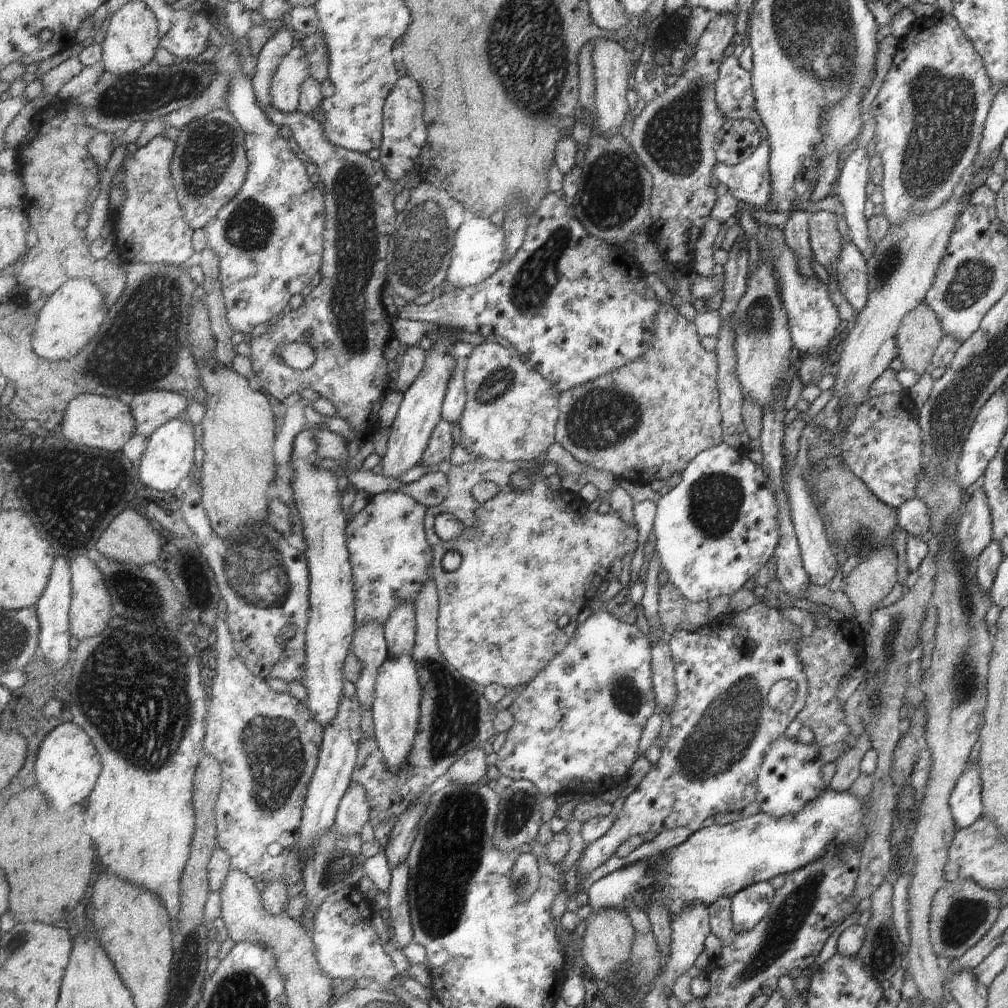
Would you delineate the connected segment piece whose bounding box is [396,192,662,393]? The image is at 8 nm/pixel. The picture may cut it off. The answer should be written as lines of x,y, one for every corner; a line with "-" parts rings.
551,192
530,214
524,246
509,262
504,263
499,272
484,283
449,290
426,305
408,303
399,306
396,315
412,321
425,320
451,330
477,332
484,338
506,338
562,393
625,368
641,358
655,340
661,305
635,257
620,245
609,244
609,241
593,236
574,214
571,201

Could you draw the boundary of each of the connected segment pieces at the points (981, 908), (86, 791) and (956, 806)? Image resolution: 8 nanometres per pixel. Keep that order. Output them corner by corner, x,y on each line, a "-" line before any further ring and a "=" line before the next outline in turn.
972,880
945,881
933,896
928,916
929,942
931,942
933,954
936,958
957,960
978,940
981,940
981,937
991,928
991,924
995,922
999,910
999,895
993,891
979,888
=
72,720
60,724
45,738
36,766
35,776
39,788
43,790
49,804
59,812
67,812
75,804
81,804
85,798
89,798
103,768
99,752
95,750
91,738
=
968,759
948,798
949,810
957,828
971,826
982,816
980,792
979,762

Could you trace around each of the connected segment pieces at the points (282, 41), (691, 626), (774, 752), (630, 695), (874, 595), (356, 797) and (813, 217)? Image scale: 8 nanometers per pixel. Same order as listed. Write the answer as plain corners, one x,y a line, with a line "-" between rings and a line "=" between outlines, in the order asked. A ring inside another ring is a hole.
286,23
285,27
263,47
255,67
255,75
252,78
257,100
263,110
276,108
271,100
273,77
281,64
281,61
289,54
289,51
299,42
299,36
=
672,583
659,584
659,616
668,635
680,630
695,632
707,622
708,601
693,603
=
779,736
769,744
769,748
763,754
763,762
759,766
757,778
755,778
755,800
759,812
769,814
773,818
789,816
793,812
799,812
804,804
821,796
828,786
823,786
821,780
821,767
823,760
819,760
819,746
815,740
803,744
796,737
786,738
=
609,609
592,612
577,627
569,646
551,660
535,680
526,684
525,690
508,707
515,716
515,724
503,734
505,742
497,753
495,765
500,774
513,781
531,780
545,797
567,790
600,797
603,792
628,780
629,770
639,758
641,732
656,708
650,638
636,625
617,620
609,614
=
881,546
873,552
869,552
869,556
859,562
845,578
841,580
843,593
853,607
855,616
853,621
865,634
871,626
871,612
879,608
881,600
888,595
893,585
897,582
895,568
897,566
896,554
891,546
=
352,782
352,786
349,787
341,801
334,824
339,836
361,834
363,826
370,822
371,804
367,798
369,796
367,796
365,788
357,782
=
828,211
808,214
807,226
813,260
825,267
829,276
836,276
835,268
842,238
837,232
835,215

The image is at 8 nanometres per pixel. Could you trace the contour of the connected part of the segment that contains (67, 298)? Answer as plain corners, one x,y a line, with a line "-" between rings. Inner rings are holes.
69,280
39,307
36,332
33,336
35,353
51,361
69,361
78,356
93,340
93,336
99,334
108,310
101,290
92,281

